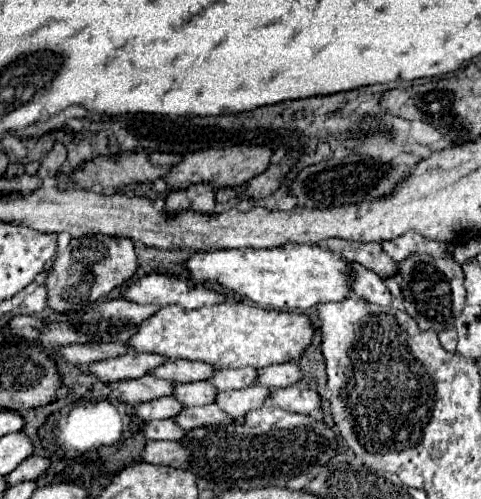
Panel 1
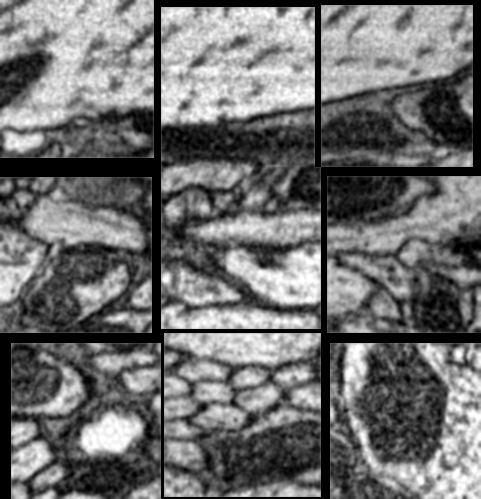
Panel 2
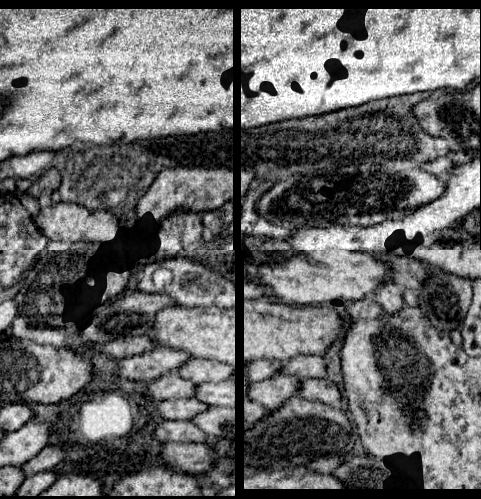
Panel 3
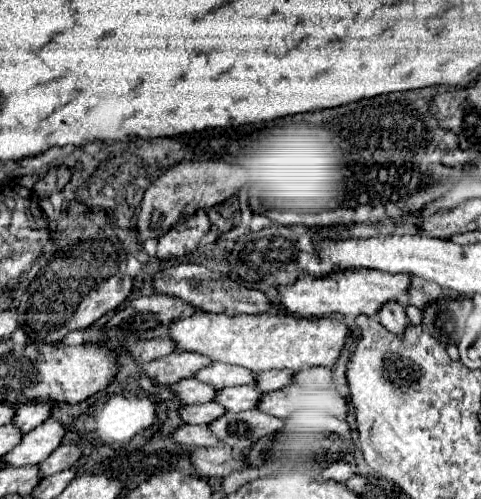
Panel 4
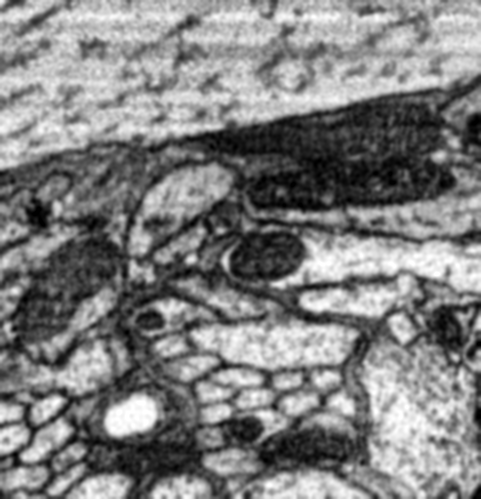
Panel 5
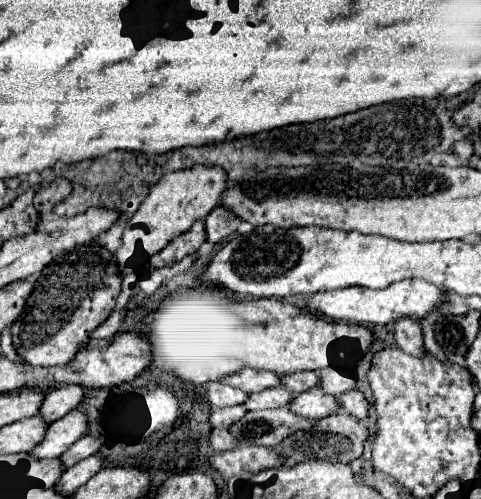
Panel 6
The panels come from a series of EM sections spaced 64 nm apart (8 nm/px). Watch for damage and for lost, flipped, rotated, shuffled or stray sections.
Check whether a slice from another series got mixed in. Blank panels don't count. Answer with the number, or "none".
none

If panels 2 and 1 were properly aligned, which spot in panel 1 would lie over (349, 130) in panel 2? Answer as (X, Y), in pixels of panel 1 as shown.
(358, 125)

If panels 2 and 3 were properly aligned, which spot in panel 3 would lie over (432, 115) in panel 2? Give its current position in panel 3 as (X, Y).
(440, 119)

